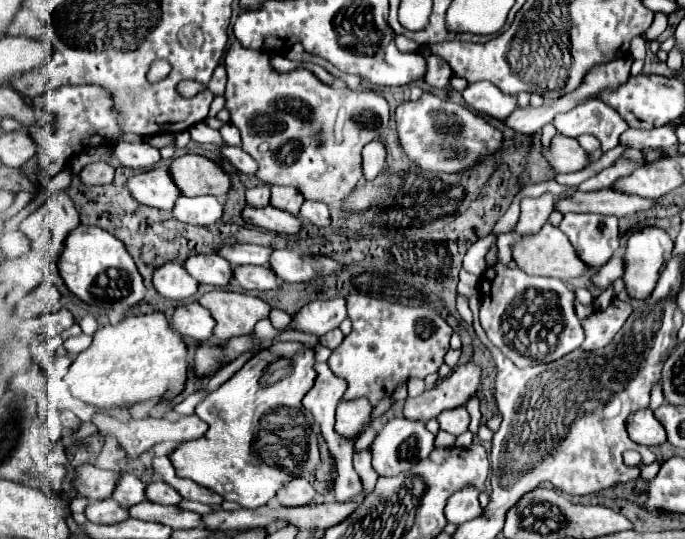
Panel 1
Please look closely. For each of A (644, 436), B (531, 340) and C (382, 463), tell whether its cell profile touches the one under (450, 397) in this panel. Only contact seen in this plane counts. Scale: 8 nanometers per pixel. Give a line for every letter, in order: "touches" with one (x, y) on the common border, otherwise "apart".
A: apart
B: apart
C: touches (414, 419)

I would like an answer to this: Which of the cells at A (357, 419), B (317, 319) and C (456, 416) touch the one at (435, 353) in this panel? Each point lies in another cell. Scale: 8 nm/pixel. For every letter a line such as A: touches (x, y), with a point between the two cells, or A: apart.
A: touches (360, 396)
B: touches (346, 306)
C: apart

